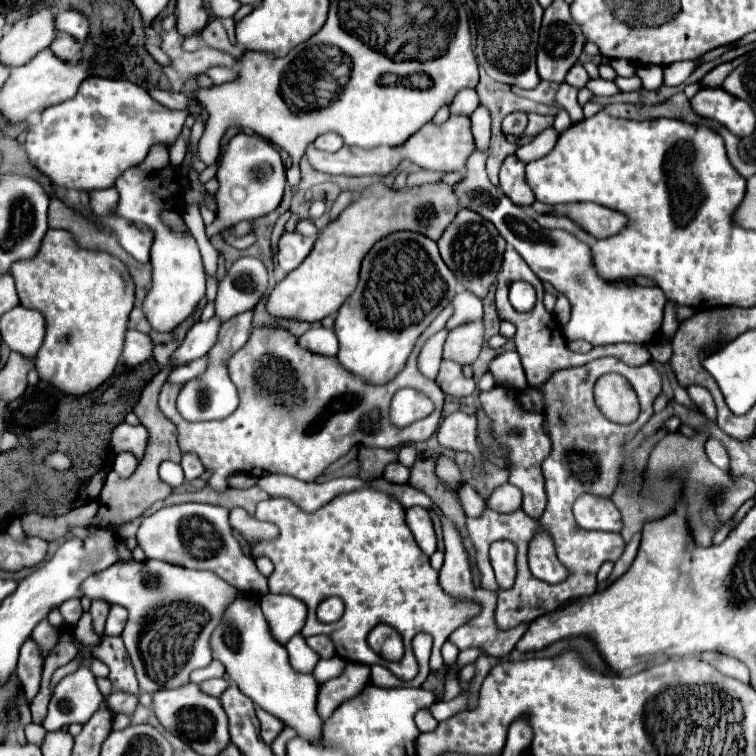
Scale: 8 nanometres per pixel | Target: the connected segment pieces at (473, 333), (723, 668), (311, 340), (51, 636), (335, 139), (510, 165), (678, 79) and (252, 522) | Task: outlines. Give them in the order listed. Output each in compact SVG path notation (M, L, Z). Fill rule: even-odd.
M469 322L457 326L447 334L443 358L461 366L473 364L483 346L483 322Z
M705 652L705 654L699 654L699 660L711 664L713 668L717 668L725 676L731 676L731 678L737 678L737 680L743 680L745 684L749 684L747 672L743 672L743 674L739 672L739 660L735 660L735 658L721 656L717 652Z
M313 326L299 338L299 346L313 354L319 354L319 356L335 356L337 354L337 336L329 328Z
M43 618L43 620L35 626L35 630L33 630L33 634L31 634L31 640L41 648L41 656L47 658L47 654L53 650L53 646L55 646L57 640L59 640L59 634L57 634L57 628L53 628L47 618Z
M325 132L325 134L321 134L321 136L313 142L313 146L315 146L317 150L337 152L337 150L343 146L343 140L341 140L341 136L339 136L337 132Z
M509 156L505 158L501 172L499 172L499 182L501 182L501 190L521 208L531 206L535 202L533 192L529 190L529 186L525 184L525 164L521 164L517 160L517 156Z
M695 60L689 62L675 62L663 68L663 76L665 76L665 86L679 86L687 80L687 76L697 68Z
M239 508L231 510L231 528L239 530L241 536L249 542L249 546L255 546L259 542L269 542L279 536L279 528L271 522L259 522L255 518L243 518L239 516Z

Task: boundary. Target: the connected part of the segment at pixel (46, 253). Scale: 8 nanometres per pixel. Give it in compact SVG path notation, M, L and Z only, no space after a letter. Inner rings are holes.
M47 230L37 256L11 268L21 306L41 312L47 322L45 342L35 358L39 378L69 398L97 390L119 362L135 292L129 274L125 284L117 268L125 264L105 252L77 248L73 236L61 230Z

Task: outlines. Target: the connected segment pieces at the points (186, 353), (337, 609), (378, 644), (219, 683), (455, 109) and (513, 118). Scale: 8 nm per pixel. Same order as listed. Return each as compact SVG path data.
M211 318L209 322L197 322L187 332L183 344L171 356L173 360L169 360L169 366L171 368L179 368L179 366L185 366L185 364L189 364L189 362L205 356L209 352L209 348L217 340L219 326L221 326L221 322L217 318Z
M337 596L325 598L317 606L317 618L319 618L319 622L337 622L341 616L343 616L343 602Z
M385 624L373 628L373 632L369 634L369 646L386 661L396 662L403 658L399 657L399 648L403 649L401 636Z
M215 678L215 680L207 680L207 682L201 682L201 684L199 684L199 688L201 688L205 694L215 696L215 698L219 698L221 692L223 692L227 686L229 686L229 682L227 682L225 678Z
M465 88L465 90L459 90L449 106L451 114L461 114L461 116L471 116L473 110L479 106L479 96L473 88Z
M515 112L515 114L509 114L505 120L503 120L503 134L505 136L521 136L523 130L527 126L527 114L525 112Z

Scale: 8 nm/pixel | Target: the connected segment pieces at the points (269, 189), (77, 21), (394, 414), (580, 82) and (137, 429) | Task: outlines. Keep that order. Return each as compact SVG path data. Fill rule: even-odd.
M239 132L225 146L219 168L217 168L219 190L215 194L217 202L217 218L207 226L207 236L213 236L237 222L255 220L273 212L283 198L285 190L285 168L279 152L271 142L265 142L261 136L249 136Z
M61 10L57 16L55 16L55 32L65 32L69 36L73 36L75 40L83 42L87 38L87 32L89 32L89 24L85 20L83 14L75 12L75 10Z
M405 388L394 394L389 416L391 424L395 424L397 428L403 428L429 416L431 412L433 412L433 402L423 392Z
M575 64L575 66L569 70L565 82L571 84L571 86L575 86L575 88L585 88L585 84L589 82L589 74L585 72L585 68L583 68L581 64Z
M119 424L113 430L113 438L111 438L111 450L115 454L119 452L131 452L137 460L143 460L143 454L149 446L149 432L145 432L145 426L137 424Z

